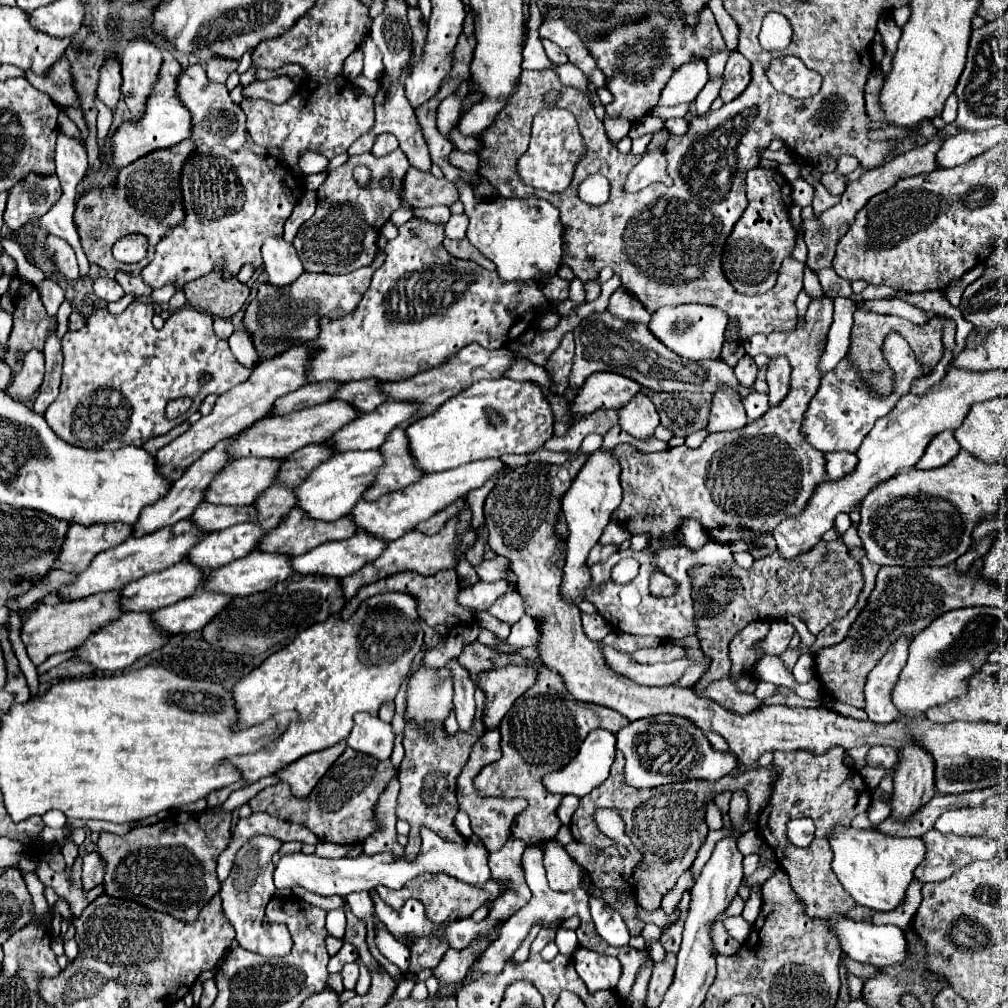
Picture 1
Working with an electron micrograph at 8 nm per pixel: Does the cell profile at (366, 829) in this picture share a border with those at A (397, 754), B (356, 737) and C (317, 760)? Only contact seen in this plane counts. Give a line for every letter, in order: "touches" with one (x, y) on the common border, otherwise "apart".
A: touches (394, 767)
B: touches (367, 754)
C: touches (317, 782)

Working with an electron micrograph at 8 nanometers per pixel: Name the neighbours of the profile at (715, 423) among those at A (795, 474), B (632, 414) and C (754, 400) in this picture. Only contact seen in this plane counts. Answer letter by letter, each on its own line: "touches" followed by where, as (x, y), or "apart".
A: touches (729, 430)
B: apart
C: touches (744, 410)

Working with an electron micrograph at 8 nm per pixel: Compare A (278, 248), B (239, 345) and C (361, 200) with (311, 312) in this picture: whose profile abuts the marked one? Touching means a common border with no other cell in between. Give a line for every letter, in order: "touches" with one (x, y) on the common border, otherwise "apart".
A: touches (288, 283)
B: touches (252, 342)
C: touches (343, 273)

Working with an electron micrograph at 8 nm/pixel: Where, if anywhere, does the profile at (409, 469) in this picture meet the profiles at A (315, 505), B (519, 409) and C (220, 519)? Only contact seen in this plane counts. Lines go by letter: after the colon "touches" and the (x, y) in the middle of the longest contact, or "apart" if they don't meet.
A: touches (378, 473)
B: touches (411, 453)
C: apart

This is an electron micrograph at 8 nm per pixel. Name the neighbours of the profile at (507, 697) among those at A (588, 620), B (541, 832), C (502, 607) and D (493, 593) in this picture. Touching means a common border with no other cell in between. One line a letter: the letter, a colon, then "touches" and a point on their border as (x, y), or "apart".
A: apart
B: touches (522, 693)
C: apart
D: apart

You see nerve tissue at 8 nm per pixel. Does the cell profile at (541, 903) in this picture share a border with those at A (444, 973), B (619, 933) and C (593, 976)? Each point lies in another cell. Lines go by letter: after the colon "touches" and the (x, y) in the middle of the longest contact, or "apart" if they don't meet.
A: touches (478, 956)
B: touches (595, 926)
C: touches (592, 949)

